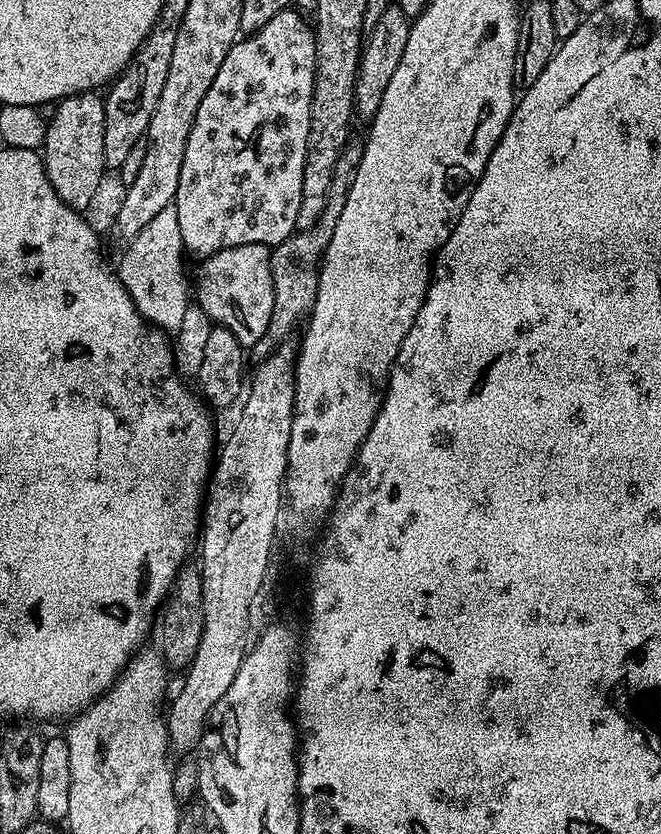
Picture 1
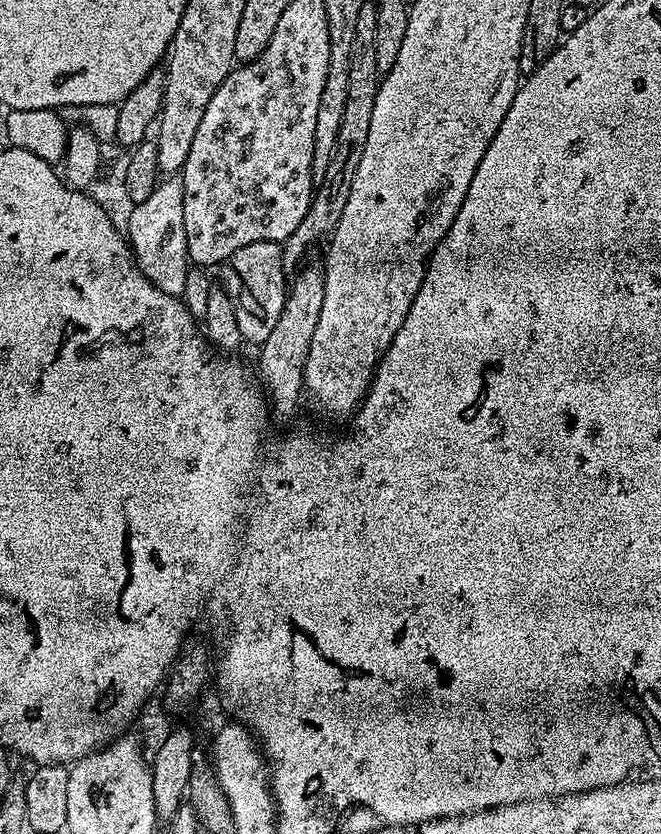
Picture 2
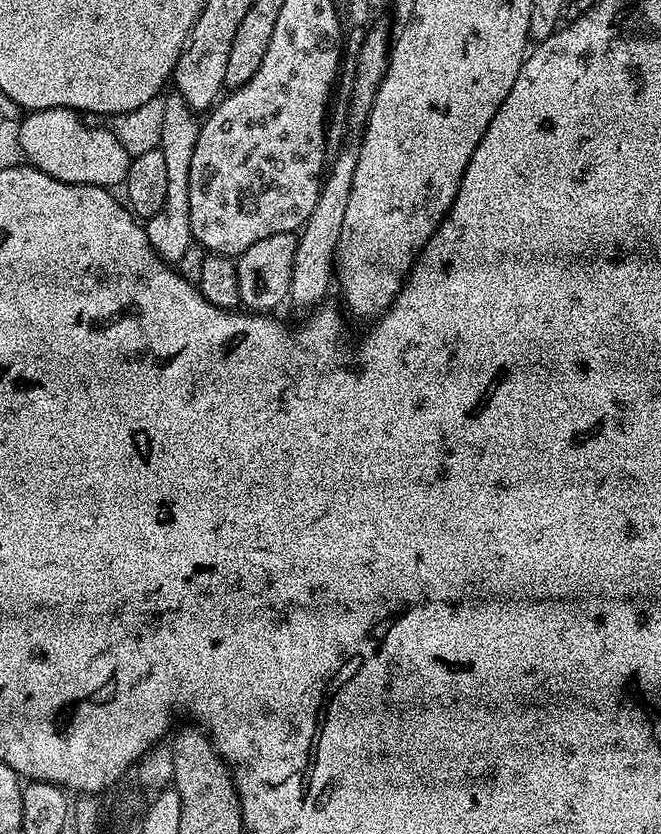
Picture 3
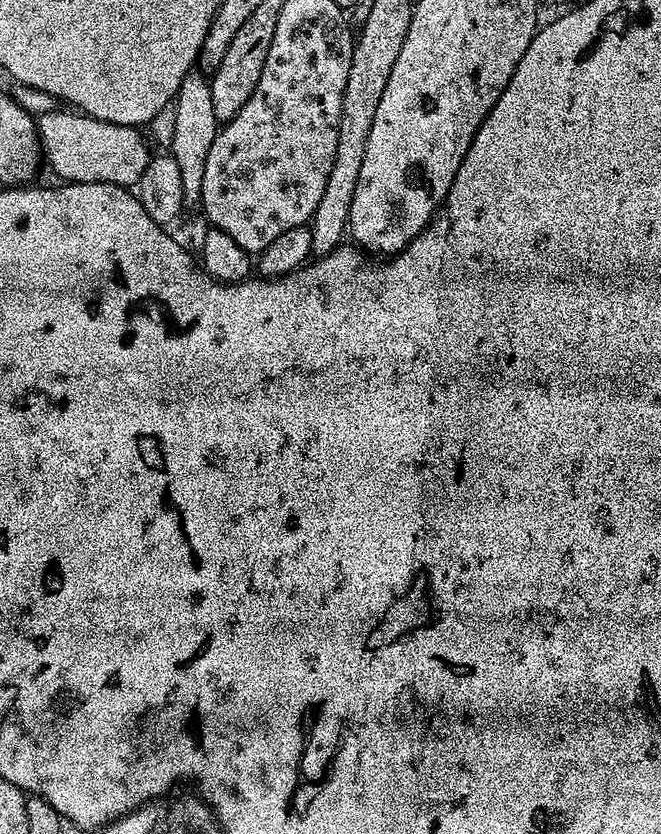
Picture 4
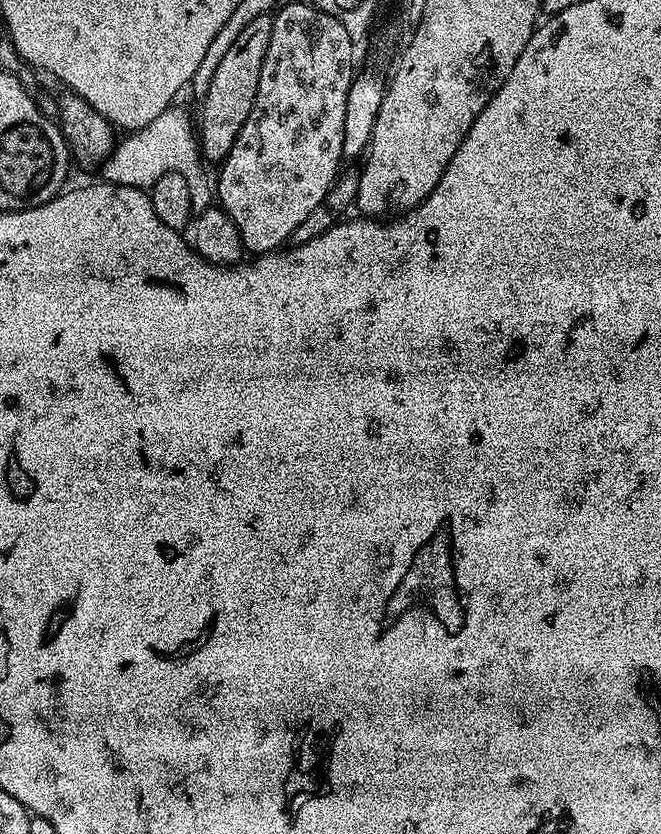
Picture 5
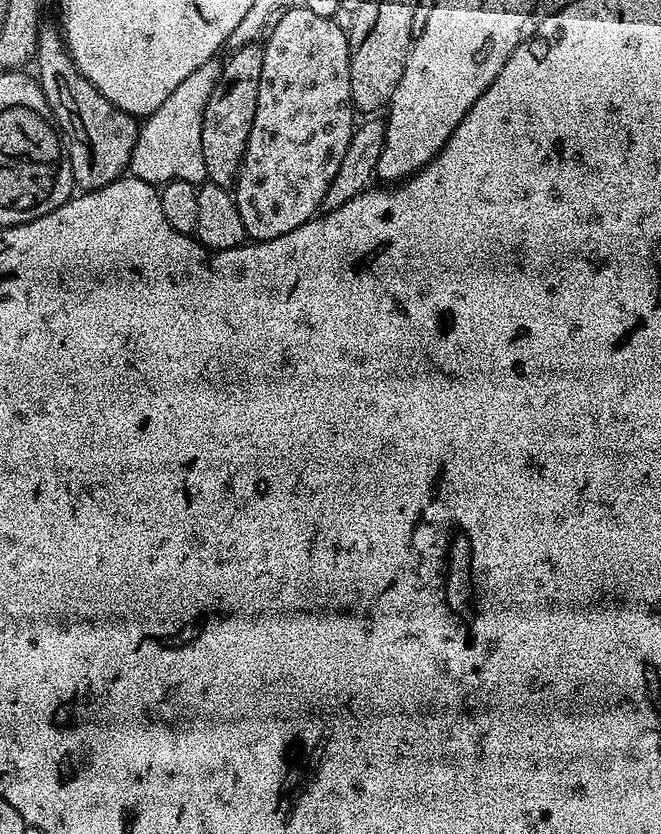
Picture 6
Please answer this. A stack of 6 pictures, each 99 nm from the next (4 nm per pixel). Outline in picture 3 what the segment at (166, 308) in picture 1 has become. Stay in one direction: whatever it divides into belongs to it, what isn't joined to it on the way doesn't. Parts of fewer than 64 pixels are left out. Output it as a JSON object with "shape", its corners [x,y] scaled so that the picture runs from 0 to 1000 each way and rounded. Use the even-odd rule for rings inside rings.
{"shape":[[[269,113],[256,114],[250,127],[241,177],[251,189],[254,227],[250,245],[231,260],[221,264],[221,277],[227,295],[242,306],[242,311],[266,319],[275,305],[281,305],[283,297],[293,290],[287,276],[287,189],[293,189],[293,175],[300,170],[304,145]]]}

